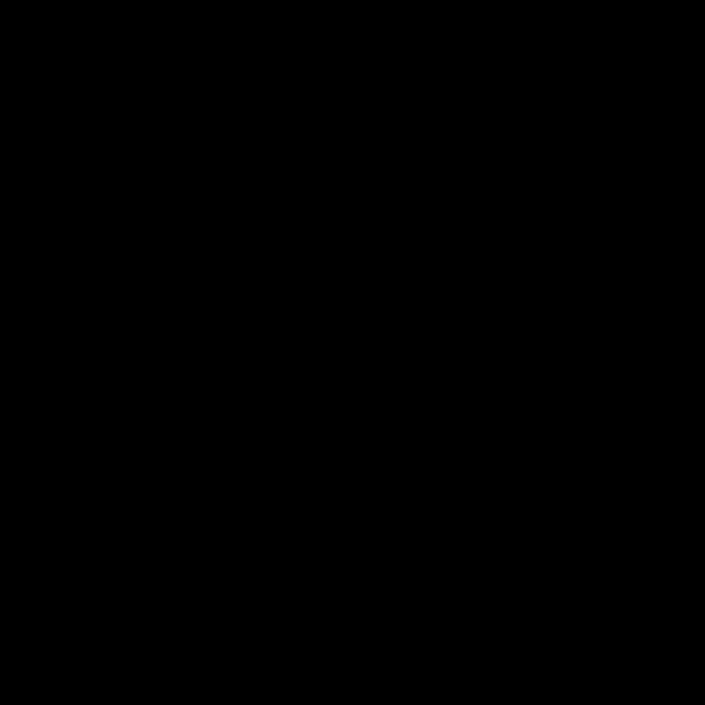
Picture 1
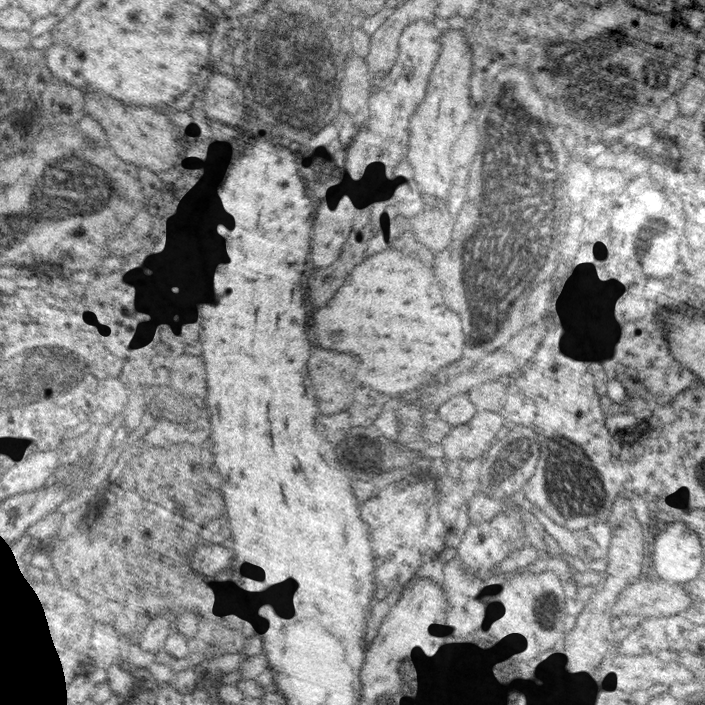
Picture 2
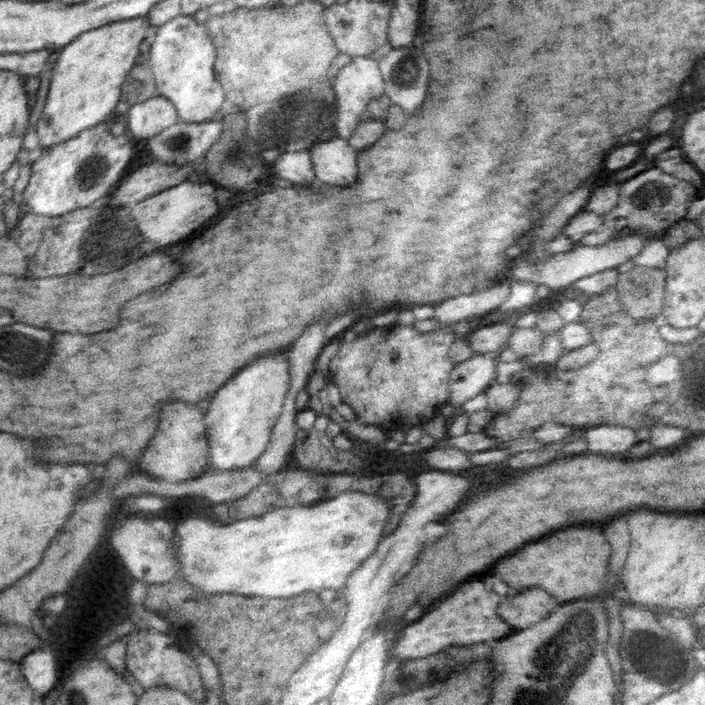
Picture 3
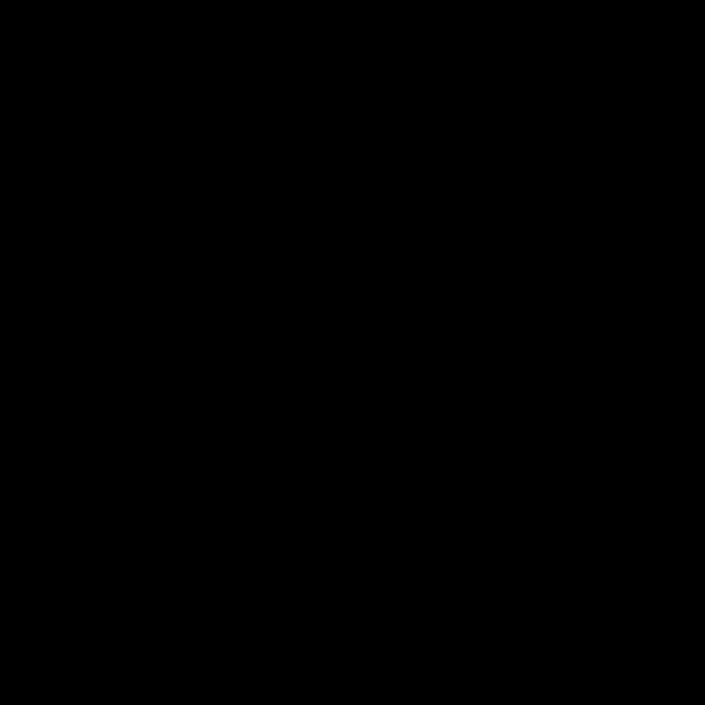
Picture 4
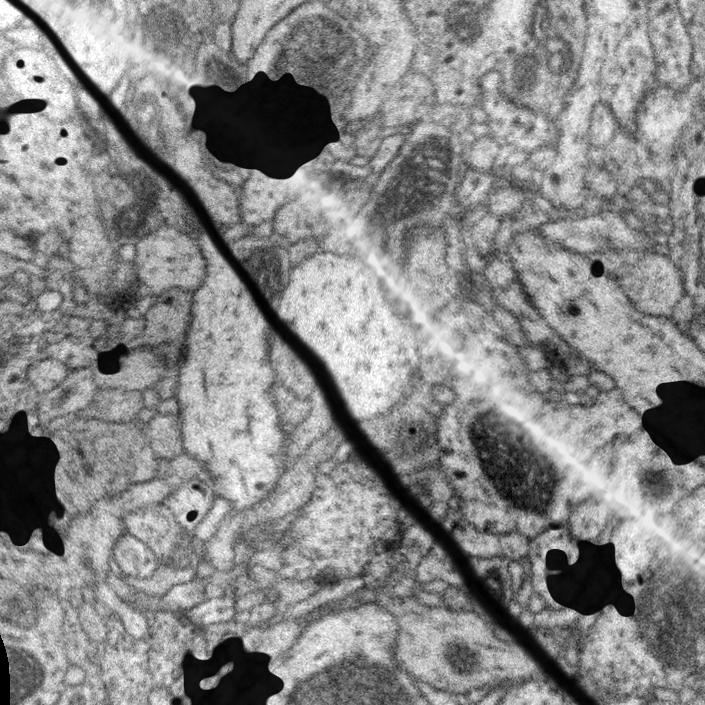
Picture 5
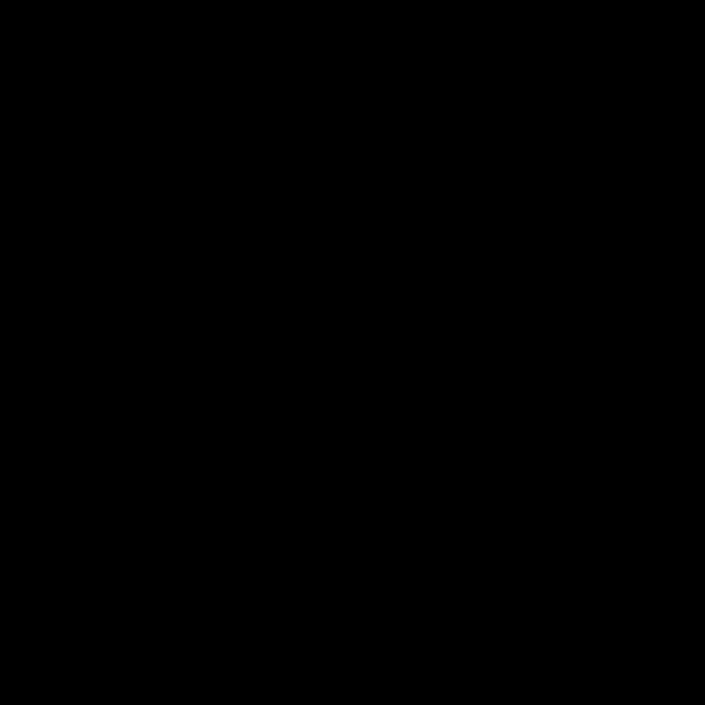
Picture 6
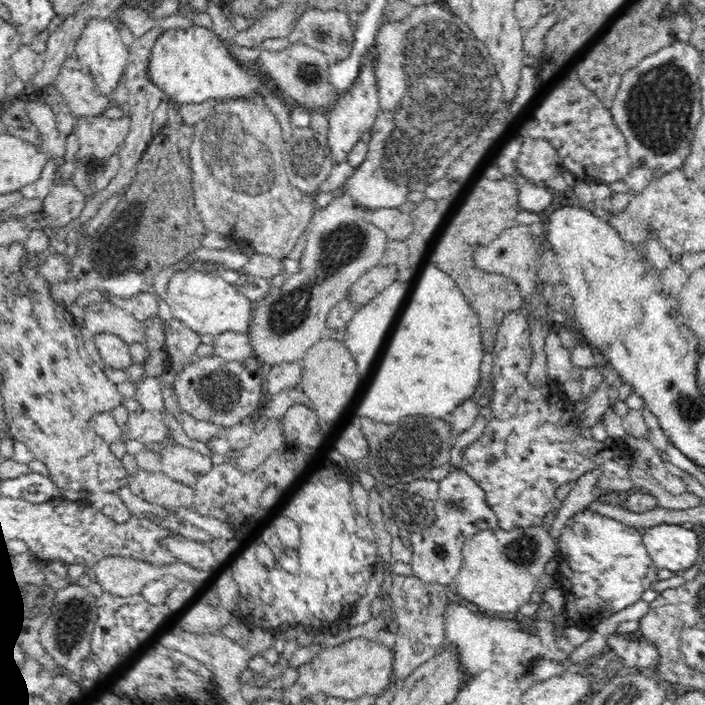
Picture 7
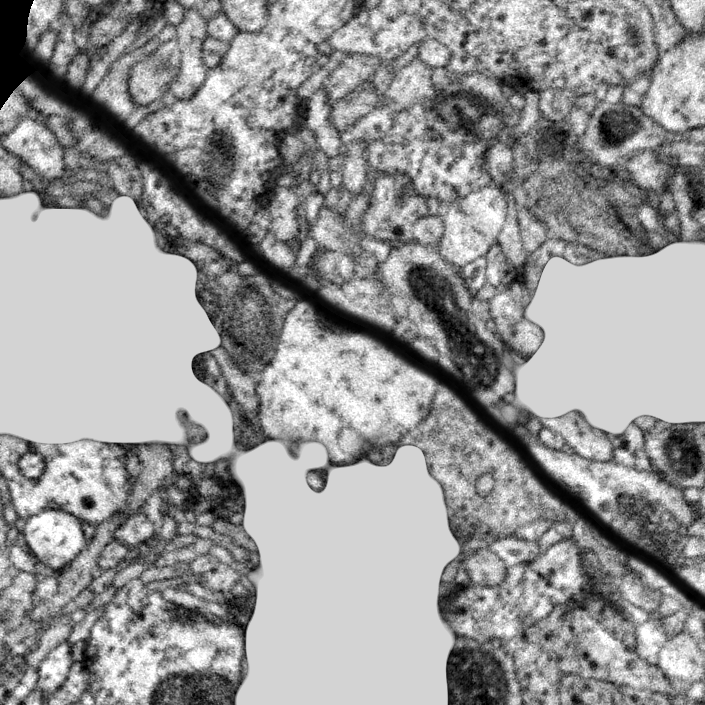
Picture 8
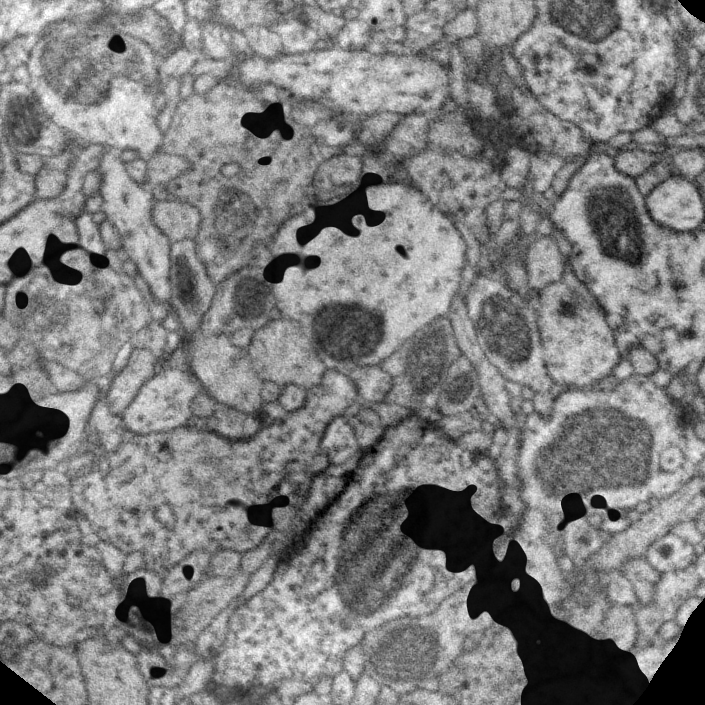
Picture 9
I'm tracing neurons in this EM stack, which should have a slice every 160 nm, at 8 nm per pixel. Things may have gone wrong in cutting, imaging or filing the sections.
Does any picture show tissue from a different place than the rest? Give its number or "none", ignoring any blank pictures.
3

